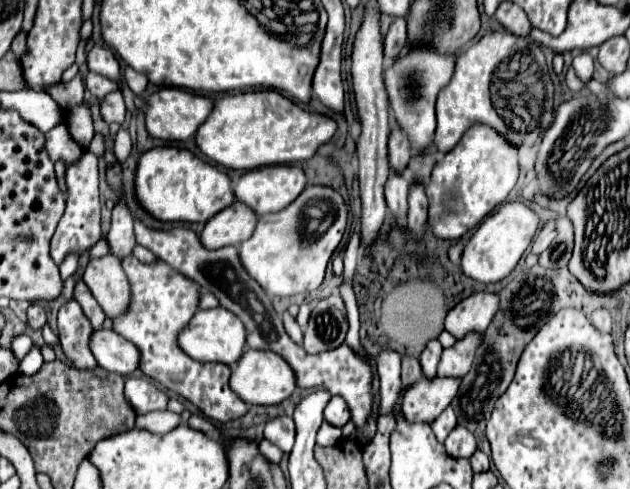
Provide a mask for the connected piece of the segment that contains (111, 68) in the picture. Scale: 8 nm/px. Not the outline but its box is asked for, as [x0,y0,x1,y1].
[87,46,121,86]

